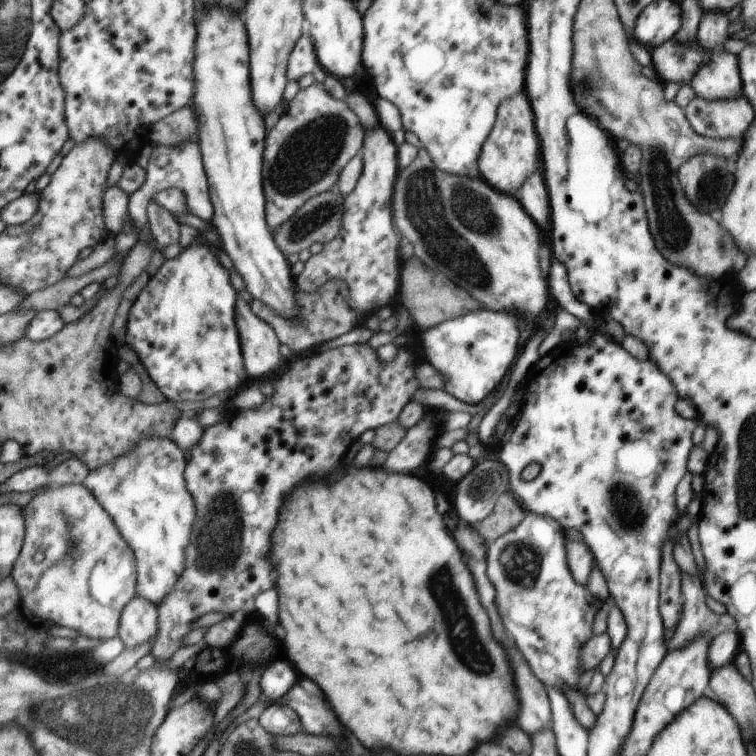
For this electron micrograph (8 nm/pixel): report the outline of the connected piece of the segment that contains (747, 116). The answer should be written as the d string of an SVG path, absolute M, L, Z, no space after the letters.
M743 96L727 100L693 98L683 110L692 130L711 140L741 137L753 120L753 108Z

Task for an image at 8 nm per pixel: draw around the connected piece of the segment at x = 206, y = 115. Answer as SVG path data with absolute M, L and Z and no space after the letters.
M213 6L201 12L197 22L197 98L191 108L201 120L199 144L203 150L205 170L211 186L211 200L217 210L217 230L225 250L243 276L246 290L261 300L275 314L310 324L306 307L297 302L295 276L287 254L274 239L273 228L265 218L265 161L267 126L264 114L253 102L252 72L249 66L249 36L245 22L229 8Z

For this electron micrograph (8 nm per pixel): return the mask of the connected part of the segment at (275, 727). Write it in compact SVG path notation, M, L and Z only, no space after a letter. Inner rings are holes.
M271 703L260 715L258 720L271 734L297 734L301 730L301 718L295 710L281 704Z

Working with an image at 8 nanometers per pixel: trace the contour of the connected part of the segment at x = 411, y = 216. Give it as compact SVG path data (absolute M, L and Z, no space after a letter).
M420 147L417 150L415 159L405 166L400 172L396 180L396 190L393 194L393 229L397 234L402 237L406 242L415 244L415 258L421 258L421 263L425 262L425 266L429 266L429 269L443 274L445 278L451 280L456 286L468 292L472 298L475 298L481 305L481 311L491 310L493 312L513 312L517 316L521 316L521 320L536 319L535 316L543 310L545 306L545 300L547 300L547 292L545 290L545 278L541 274L541 268L539 268L539 260L537 260L537 250L539 250L539 240L537 240L537 228L535 224L527 218L527 212L523 212L519 208L519 204L511 198L511 196L505 196L493 188L489 188L488 184L481 180L473 180L473 178L463 178L463 176L451 176L447 172L441 172L433 166L432 160L428 156L428 152Z

